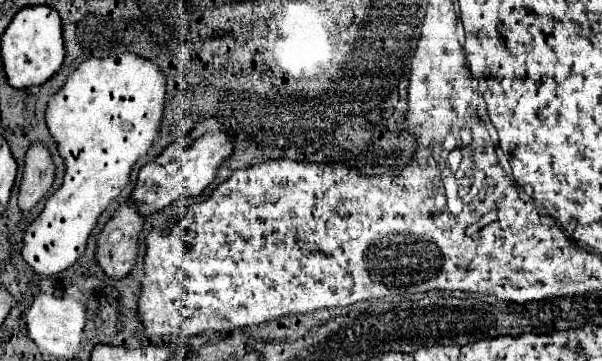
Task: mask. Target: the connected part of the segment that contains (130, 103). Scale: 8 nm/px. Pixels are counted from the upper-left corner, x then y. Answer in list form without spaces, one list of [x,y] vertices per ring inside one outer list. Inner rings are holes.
[[[117,55],[109,59],[83,61],[63,83],[63,87],[49,97],[45,109],[47,129],[57,143],[59,155],[65,163],[61,187],[47,199],[39,217],[25,229],[23,235],[23,261],[39,275],[55,275],[71,267],[83,253],[89,233],[93,231],[103,209],[123,191],[129,181],[131,167],[147,153],[155,141],[161,125],[165,103],[165,77],[155,63],[137,55]]]

